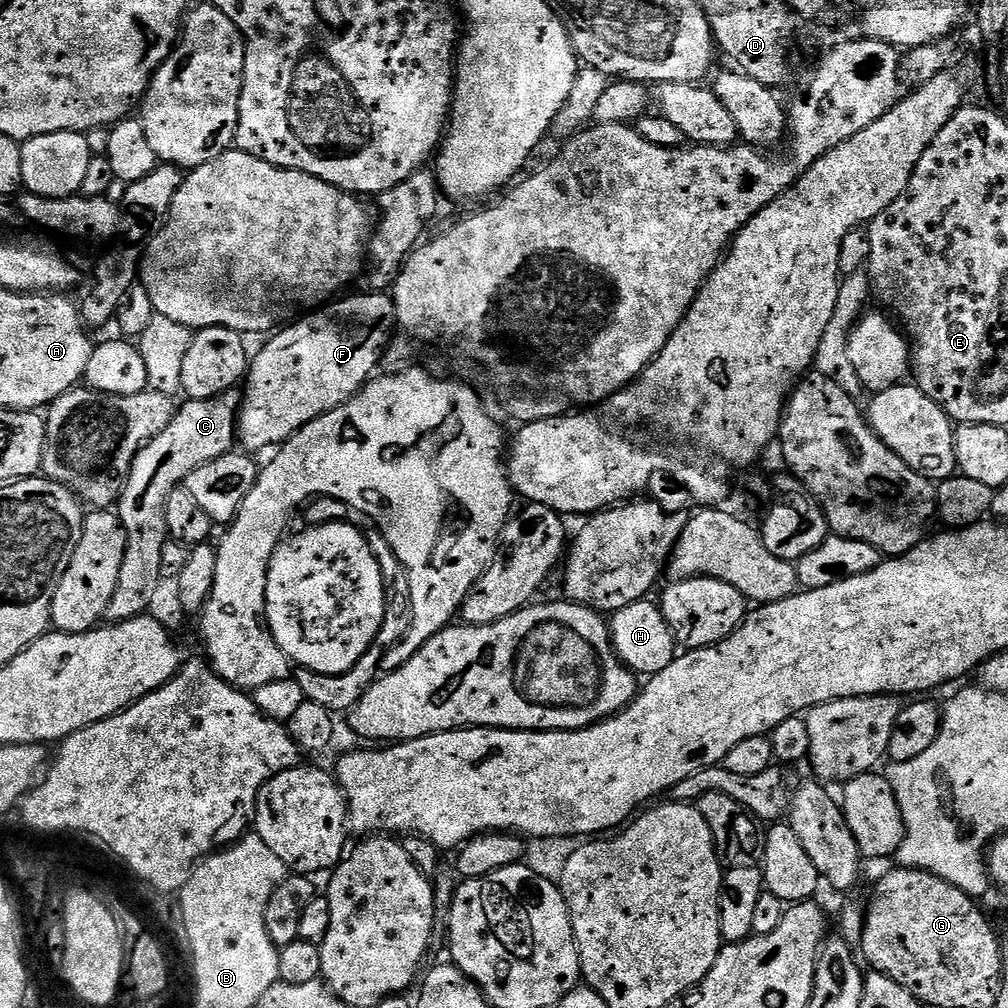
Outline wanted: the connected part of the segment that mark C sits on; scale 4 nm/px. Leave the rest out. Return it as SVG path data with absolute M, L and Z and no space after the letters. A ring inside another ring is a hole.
M227 391L205 400L185 399L184 404L179 405L170 426L166 426L166 430L162 430L158 438L150 441L132 464L128 482L118 505L120 524L124 527L128 545L122 558L122 574L118 574L118 586L114 590L114 598L110 598L110 606L106 613L109 621L132 620L135 616L145 615L151 609L148 607L155 602L156 595L160 592L160 584L162 585L162 546L170 539L166 526L166 502L170 494L174 494L174 490L183 485L185 478L195 468L214 462L237 447L238 413L242 404L237 397L235 400L232 396L233 393Z

